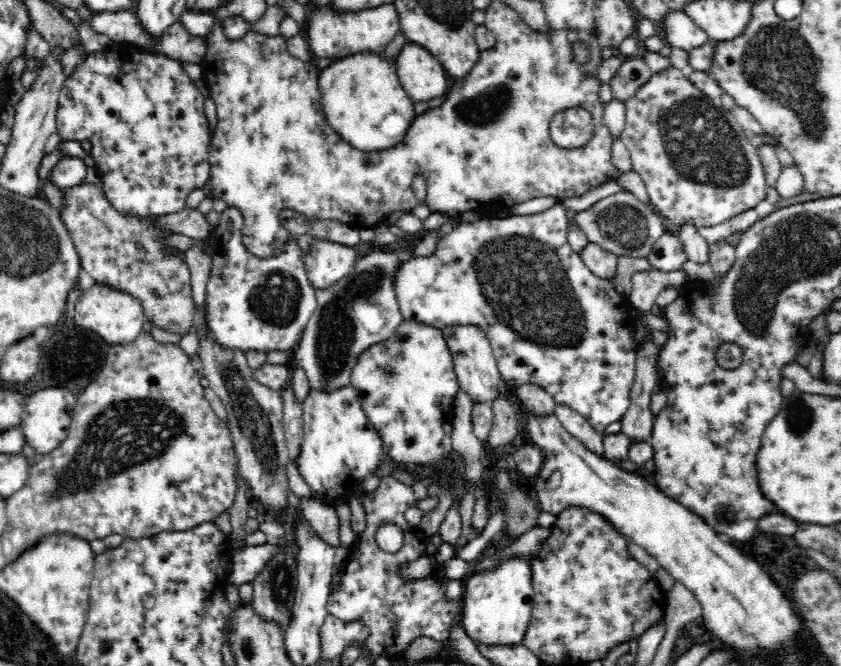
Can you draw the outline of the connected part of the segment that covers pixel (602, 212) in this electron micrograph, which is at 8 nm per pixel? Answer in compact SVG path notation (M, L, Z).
M620 191L596 202L592 208L571 214L571 222L582 229L588 241L598 244L616 256L644 258L650 254L656 240L666 234L664 217L651 204L642 203L630 192Z

